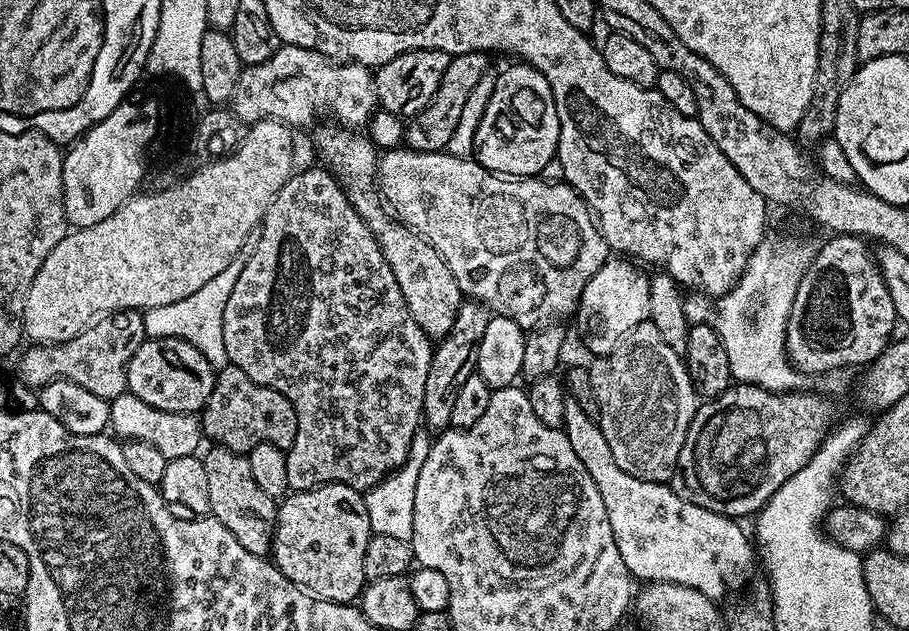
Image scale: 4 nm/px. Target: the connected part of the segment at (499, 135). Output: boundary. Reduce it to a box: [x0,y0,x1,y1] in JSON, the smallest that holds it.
[474,62,560,178]

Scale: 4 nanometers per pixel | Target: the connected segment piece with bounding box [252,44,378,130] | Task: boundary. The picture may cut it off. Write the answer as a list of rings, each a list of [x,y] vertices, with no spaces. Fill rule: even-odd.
[[[284,44],[276,53],[273,51],[264,64],[252,66],[252,80],[272,82],[274,74],[286,76],[286,72],[290,72],[290,76],[298,77],[301,95],[296,98],[287,95],[286,100],[278,104],[278,112],[274,113],[273,119],[282,120],[296,130],[306,127],[307,124],[311,125],[316,120],[313,109],[317,109],[321,114],[333,112],[341,120],[339,123],[349,129],[363,129],[372,119],[378,101],[374,91],[373,73],[365,65],[333,62],[322,52],[299,48],[296,44]]]

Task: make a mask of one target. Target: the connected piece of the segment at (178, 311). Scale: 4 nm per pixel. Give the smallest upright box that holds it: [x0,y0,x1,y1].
[143,236,256,370]

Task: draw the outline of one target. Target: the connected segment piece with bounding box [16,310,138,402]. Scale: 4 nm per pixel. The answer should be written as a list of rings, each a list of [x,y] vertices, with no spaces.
[[[128,310],[114,312],[97,319],[74,338],[64,340],[61,344],[33,343],[28,346],[32,348],[25,347],[19,353],[20,361],[16,364],[19,383],[27,385],[29,389],[39,390],[55,380],[69,380],[109,402],[125,395],[124,372],[138,343],[138,324],[132,321],[132,316],[133,313]]]

